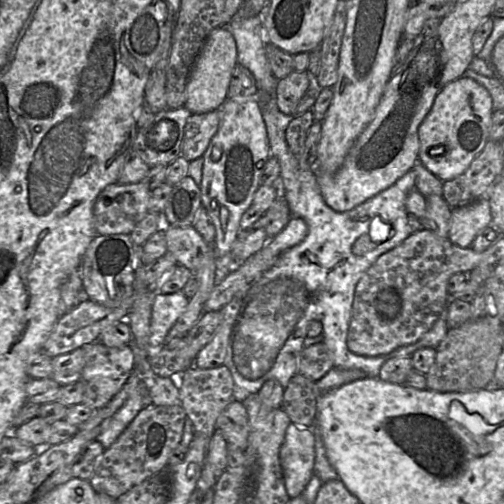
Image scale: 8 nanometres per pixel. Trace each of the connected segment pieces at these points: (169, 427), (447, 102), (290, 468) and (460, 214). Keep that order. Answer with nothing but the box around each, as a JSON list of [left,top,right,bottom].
[[90,402,187,499],[419,75,493,182],[280,423,315,496],[449,196,492,248]]

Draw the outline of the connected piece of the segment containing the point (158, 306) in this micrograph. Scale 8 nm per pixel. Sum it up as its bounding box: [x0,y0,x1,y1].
[149,290,189,349]

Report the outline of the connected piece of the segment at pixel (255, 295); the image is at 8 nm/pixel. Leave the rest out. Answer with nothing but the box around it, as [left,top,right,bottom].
[224,14,449,402]

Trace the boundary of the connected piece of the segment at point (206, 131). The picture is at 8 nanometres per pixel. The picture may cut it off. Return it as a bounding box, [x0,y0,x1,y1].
[180,110,219,162]

